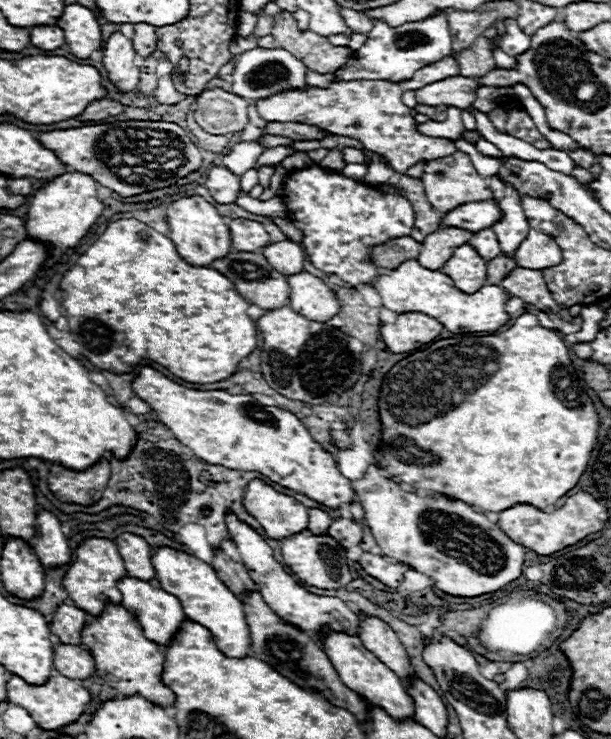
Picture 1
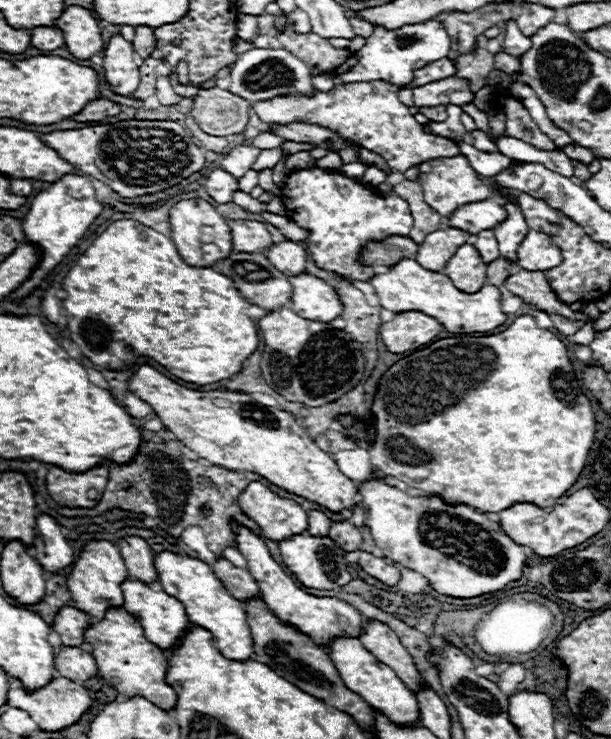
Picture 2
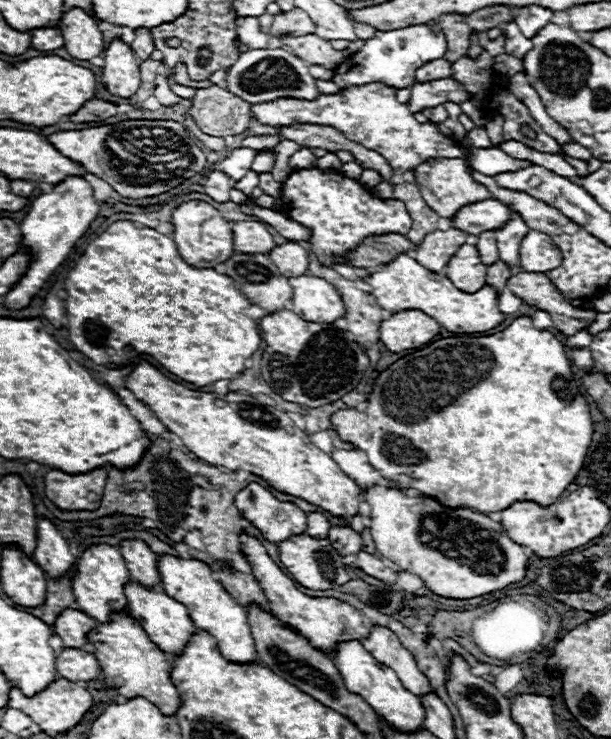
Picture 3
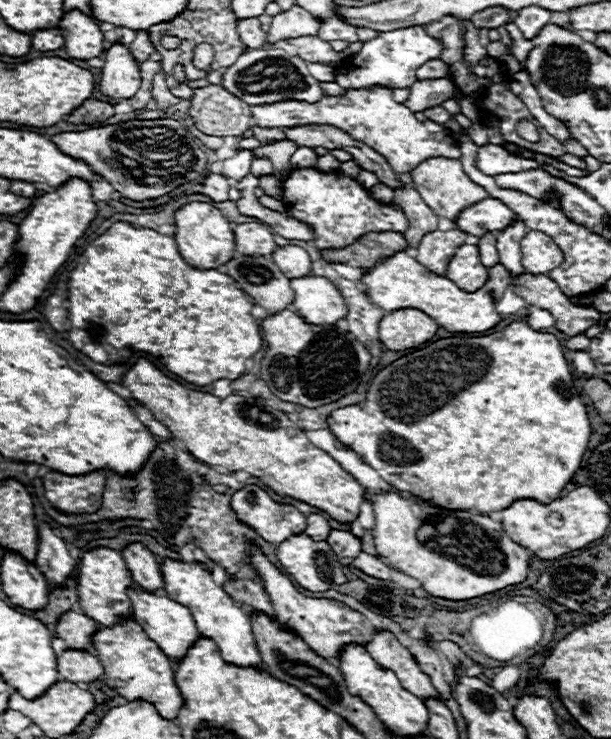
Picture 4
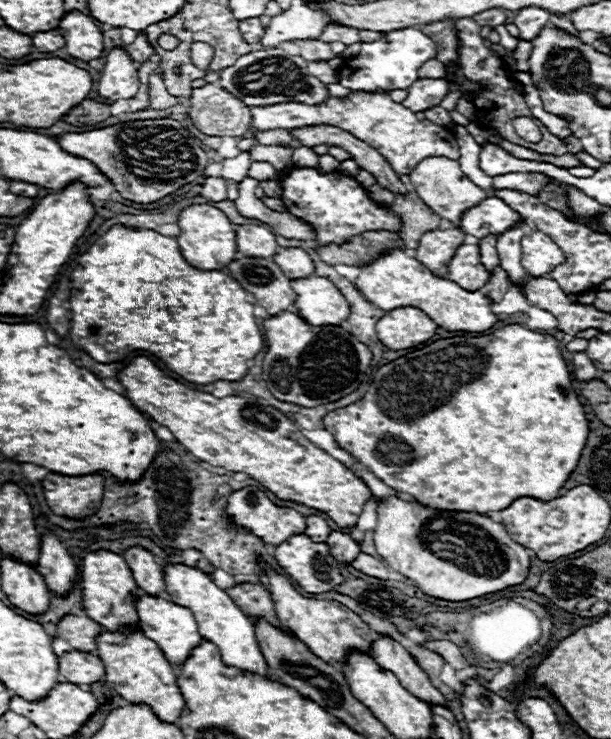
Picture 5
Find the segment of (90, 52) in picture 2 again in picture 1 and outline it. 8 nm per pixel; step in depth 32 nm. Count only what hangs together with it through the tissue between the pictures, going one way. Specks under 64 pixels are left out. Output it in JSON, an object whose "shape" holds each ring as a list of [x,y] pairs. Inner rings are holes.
{"shape":[[[68,4],[56,22],[64,30],[68,48],[78,58],[88,58],[94,50],[102,48],[100,24],[92,10],[80,4]]]}

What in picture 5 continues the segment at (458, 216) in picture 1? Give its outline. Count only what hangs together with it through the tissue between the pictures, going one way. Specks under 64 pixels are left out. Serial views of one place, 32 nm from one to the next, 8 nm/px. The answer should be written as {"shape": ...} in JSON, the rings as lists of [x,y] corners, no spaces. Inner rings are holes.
{"shape":[[[488,196],[474,208],[468,208],[462,214],[460,230],[466,234],[472,234],[476,238],[488,236],[490,232],[506,232],[506,228],[512,228],[514,224],[522,222],[518,212],[514,212],[508,204],[504,204],[500,198]]]}

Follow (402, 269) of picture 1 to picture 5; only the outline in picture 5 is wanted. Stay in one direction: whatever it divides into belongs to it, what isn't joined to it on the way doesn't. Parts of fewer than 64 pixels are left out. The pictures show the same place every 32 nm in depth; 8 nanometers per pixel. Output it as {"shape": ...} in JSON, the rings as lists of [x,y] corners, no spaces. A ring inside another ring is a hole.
{"shape":[[[394,250],[376,258],[370,266],[360,266],[360,276],[354,284],[374,306],[386,312],[404,306],[422,308],[422,312],[426,312],[440,328],[446,328],[448,332],[484,332],[498,322],[498,316],[492,312],[492,300],[486,294],[480,290],[466,292],[452,280],[434,276],[416,258],[406,256],[404,250]]]}

